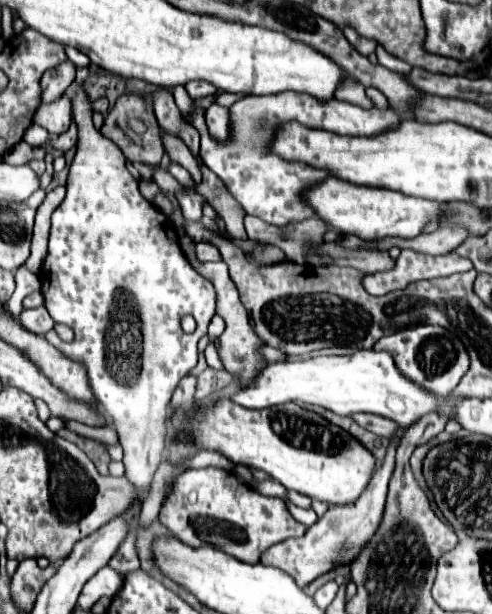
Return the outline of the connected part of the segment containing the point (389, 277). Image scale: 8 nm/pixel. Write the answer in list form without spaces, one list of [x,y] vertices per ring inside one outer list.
[[[404,249],[396,259],[394,269],[366,275],[364,287],[370,295],[386,295],[390,291],[406,289],[410,283],[420,279],[446,277],[454,273],[464,273],[468,269],[472,269],[472,263],[466,257],[460,257],[458,253],[432,257]]]

